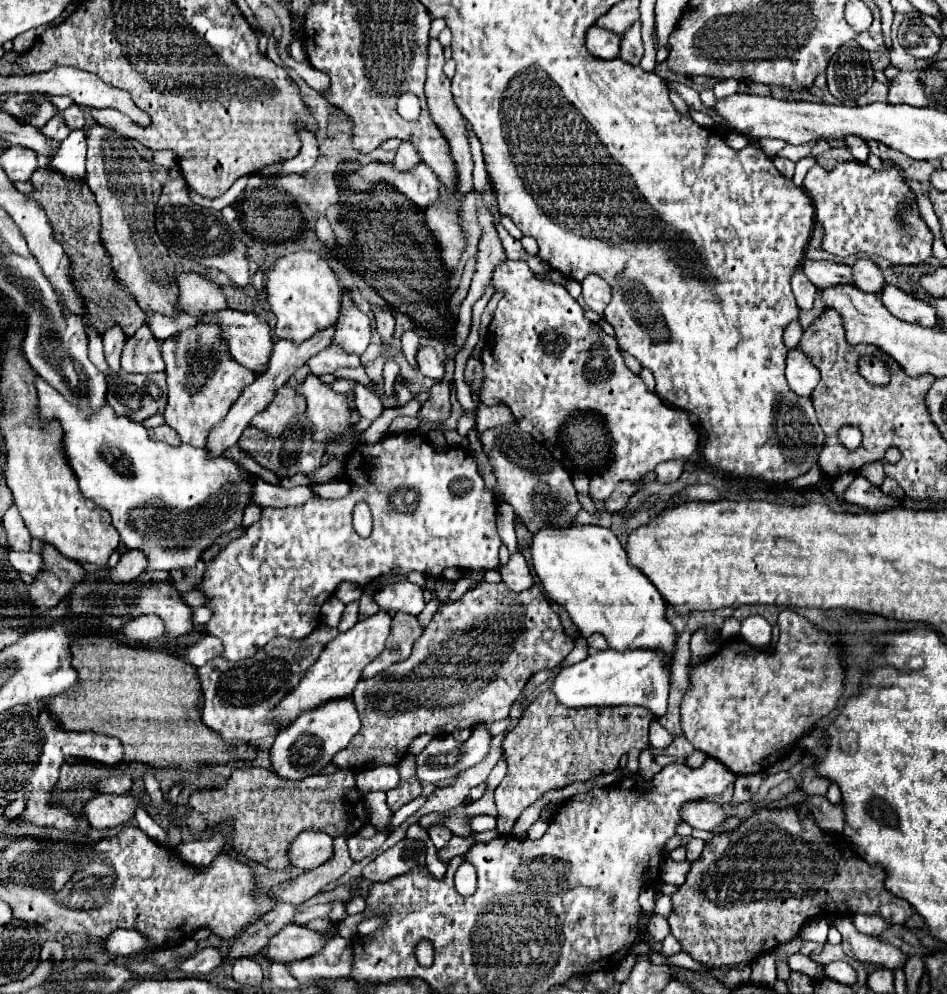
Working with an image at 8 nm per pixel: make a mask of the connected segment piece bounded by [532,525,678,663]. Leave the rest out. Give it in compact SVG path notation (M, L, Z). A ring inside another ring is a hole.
M574 525L570 529L544 529L532 543L534 571L542 587L564 607L584 637L600 633L608 649L652 649L670 663L676 657L676 631L666 617L666 603L650 579L638 567L628 565L628 555L618 537L598 525Z

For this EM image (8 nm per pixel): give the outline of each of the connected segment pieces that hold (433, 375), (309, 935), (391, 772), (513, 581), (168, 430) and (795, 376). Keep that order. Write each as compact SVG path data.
M422 345L416 353L416 363L422 375L430 377L430 379L442 379L444 377L444 363L438 357L438 353L434 349L430 349L428 345Z
M292 923L292 925L286 925L280 933L276 933L268 941L264 955L274 961L280 961L280 963L306 959L306 957L312 957L314 953L318 953L330 941L330 937L336 933L338 933L336 925L332 929L328 929L326 933L318 933L308 927Z
M380 767L366 769L356 775L356 787L360 795L368 795L372 791L388 791L398 785L398 769L396 767Z
M520 551L514 553L504 567L500 567L500 573L502 573L502 581L512 591L524 591L524 589L530 589L534 585L532 573L530 573Z
M168 425L148 429L148 435L150 435L154 441L164 441L164 443L168 443L168 445L180 445L178 433L176 433L172 427L168 427Z
M790 349L786 357L786 379L794 393L810 397L810 393L820 381L820 371L808 361L808 357L802 351Z

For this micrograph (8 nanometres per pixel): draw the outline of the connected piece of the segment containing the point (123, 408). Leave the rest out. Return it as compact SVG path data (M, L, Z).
M120 373L108 381L108 405L132 421L146 421L148 417L166 409L166 375L128 375Z

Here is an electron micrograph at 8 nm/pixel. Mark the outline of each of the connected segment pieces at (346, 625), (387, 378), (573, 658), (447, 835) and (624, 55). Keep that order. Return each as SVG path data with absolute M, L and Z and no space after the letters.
M354 601L345 606L338 630L342 633L352 628L358 622L359 601Z
M392 359L388 360L383 370L384 391L387 396L393 395L394 384L399 372L400 368L398 364Z
M578 635L578 637L574 639L574 649L572 649L572 653L564 659L564 663L560 663L560 669L562 669L562 667L570 667L570 665L574 665L574 663L578 663L578 661L584 661L586 657L588 657L586 639L584 639L582 635Z
M434 825L434 827L430 827L430 829L428 829L428 835L430 835L430 839L432 839L432 843L434 843L436 847L446 847L448 841L452 839L452 833L450 833L444 825Z
M636 21L634 25L630 25L630 29L622 35L622 43L620 43L620 59L638 65L642 55L644 55L644 45L642 45L642 35L640 35L642 23Z

